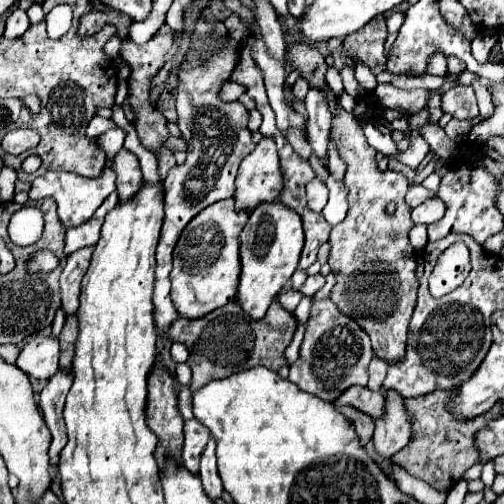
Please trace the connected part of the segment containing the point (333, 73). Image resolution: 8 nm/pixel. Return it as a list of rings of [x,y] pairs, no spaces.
[[[331,67],[331,69],[327,69],[327,85],[335,91],[335,95],[337,97],[341,97],[341,93],[343,93],[343,83],[341,83],[341,75],[339,75],[339,71],[335,69],[335,67]]]

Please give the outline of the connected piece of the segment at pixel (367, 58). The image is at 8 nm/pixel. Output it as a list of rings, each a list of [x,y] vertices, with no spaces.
[[[377,15],[363,29],[355,31],[343,41],[343,53],[351,61],[357,59],[365,63],[374,75],[378,75],[387,63],[385,39],[387,39],[385,17]]]

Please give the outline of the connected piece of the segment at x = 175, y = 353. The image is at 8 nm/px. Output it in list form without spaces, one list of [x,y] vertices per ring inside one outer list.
[[[173,343],[171,345],[171,359],[175,363],[185,363],[187,357],[189,357],[189,351],[187,351],[187,347],[183,343]]]

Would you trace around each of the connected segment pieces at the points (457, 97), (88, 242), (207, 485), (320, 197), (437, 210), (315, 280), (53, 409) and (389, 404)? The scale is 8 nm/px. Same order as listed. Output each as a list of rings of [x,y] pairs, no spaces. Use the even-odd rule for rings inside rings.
[[[467,85],[451,87],[441,99],[441,107],[455,119],[475,119],[479,115],[473,87]]]
[[[111,193],[111,195],[105,199],[105,203],[95,211],[95,215],[93,215],[87,223],[83,223],[83,225],[79,225],[79,227],[67,229],[67,235],[65,235],[65,255],[71,255],[73,251],[83,249],[83,247],[93,247],[93,245],[99,241],[99,233],[101,233],[99,229],[101,229],[101,225],[103,225],[103,217],[105,217],[117,203],[119,203],[117,193]]]
[[[211,437],[203,455],[201,455],[201,471],[199,477],[203,481],[203,489],[209,497],[219,497],[223,493],[221,477],[217,473],[217,457],[215,457],[215,439]]]
[[[319,179],[309,181],[307,183],[307,197],[309,197],[309,201],[307,201],[309,209],[319,213],[327,203],[327,187],[325,187],[325,183],[321,183]]]
[[[435,197],[435,199],[429,199],[423,205],[415,207],[411,211],[411,219],[415,225],[431,225],[431,223],[439,221],[443,217],[443,213],[445,213],[443,201],[439,197]]]
[[[317,273],[317,275],[309,275],[307,281],[305,281],[297,291],[299,291],[303,297],[313,297],[323,285],[325,285],[325,277],[323,277],[321,273]]]
[[[57,371],[47,385],[43,387],[39,395],[39,407],[43,411],[45,425],[51,431],[51,447],[49,447],[49,461],[51,461],[51,481],[57,477],[57,461],[59,461],[59,451],[67,443],[67,429],[63,421],[63,405],[65,397],[71,387],[71,373]]]
[[[389,391],[385,397],[385,415],[375,421],[373,445],[383,459],[391,459],[399,449],[409,443],[411,417],[405,411],[403,397]]]

